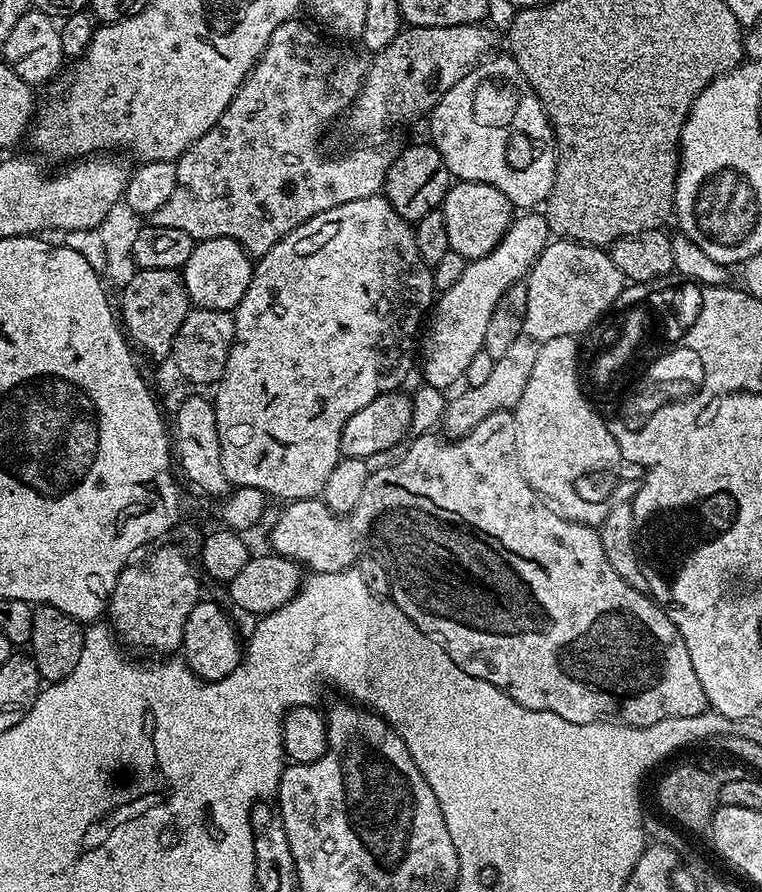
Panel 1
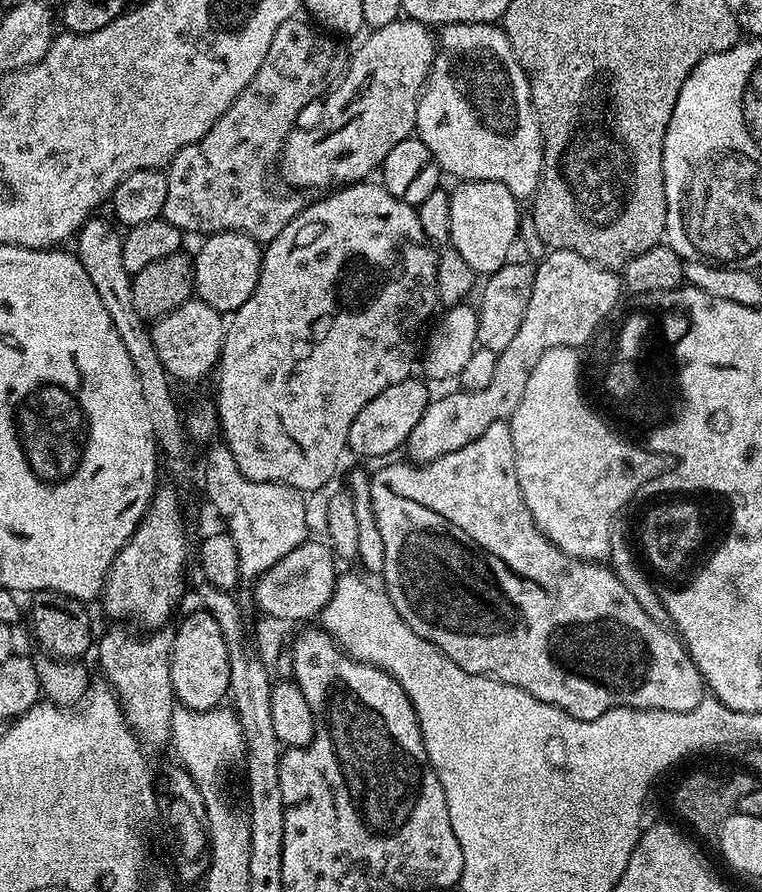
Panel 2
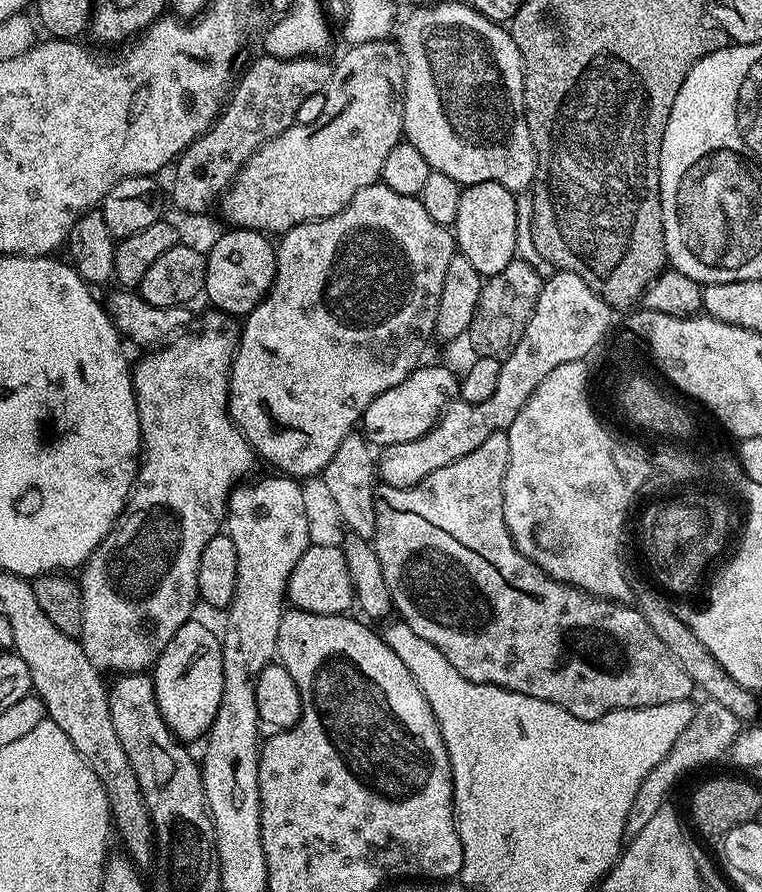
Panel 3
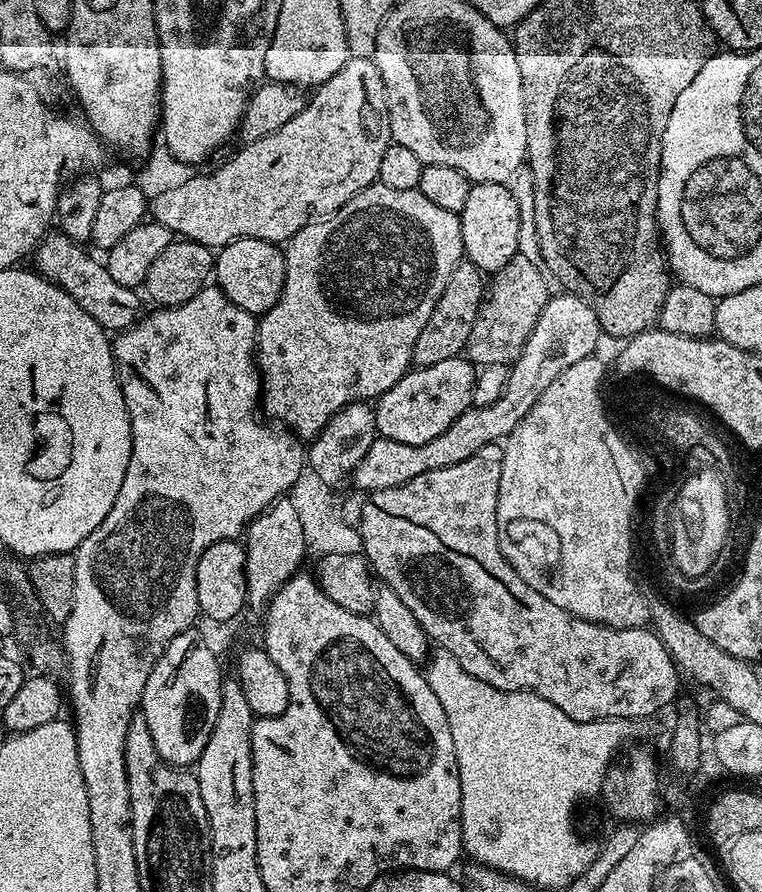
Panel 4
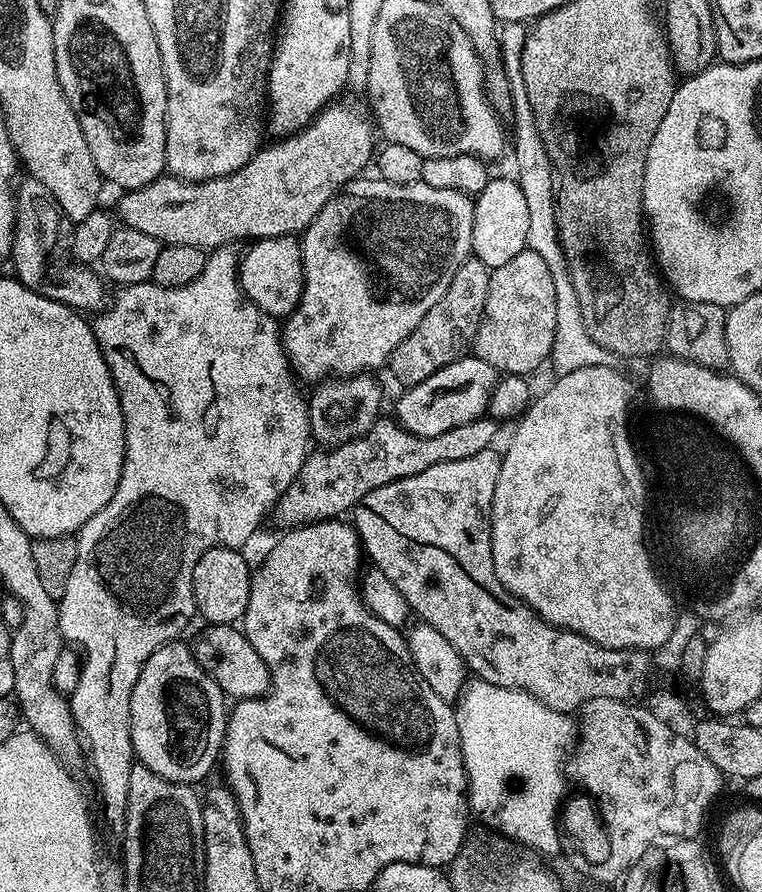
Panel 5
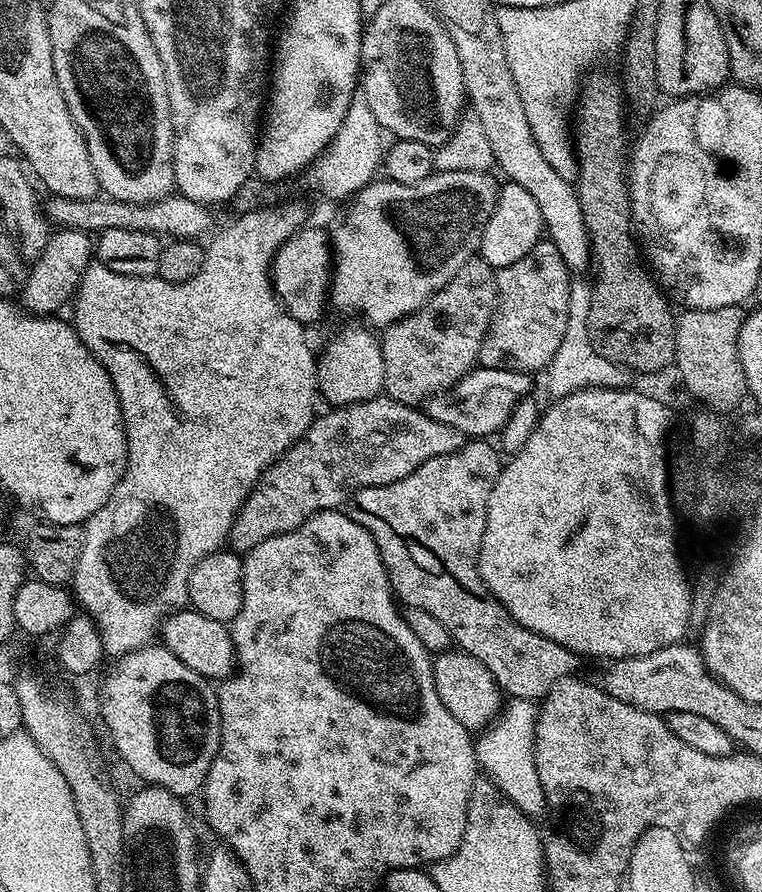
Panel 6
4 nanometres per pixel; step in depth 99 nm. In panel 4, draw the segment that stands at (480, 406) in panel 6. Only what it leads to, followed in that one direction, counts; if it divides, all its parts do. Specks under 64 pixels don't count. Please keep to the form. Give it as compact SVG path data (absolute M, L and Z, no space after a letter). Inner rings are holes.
M460 356L446 358L437 364L425 368L417 367L415 370L405 372L402 379L394 382L394 386L390 386L390 390L383 392L375 401L377 433L385 440L406 442L410 446L422 446L438 438L438 434L445 432L465 410L473 407L472 388L476 385L477 373L472 361Z

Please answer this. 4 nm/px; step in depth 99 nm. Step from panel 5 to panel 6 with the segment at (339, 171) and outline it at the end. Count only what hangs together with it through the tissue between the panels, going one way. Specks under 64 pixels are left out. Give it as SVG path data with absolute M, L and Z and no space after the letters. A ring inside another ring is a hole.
M179 194L163 196L149 204L131 204L125 200L93 198L91 200L71 200L52 196L46 204L46 215L57 229L73 228L79 232L99 234L107 228L118 230L142 230L155 232L161 238L200 238L212 224L212 216L207 207Z

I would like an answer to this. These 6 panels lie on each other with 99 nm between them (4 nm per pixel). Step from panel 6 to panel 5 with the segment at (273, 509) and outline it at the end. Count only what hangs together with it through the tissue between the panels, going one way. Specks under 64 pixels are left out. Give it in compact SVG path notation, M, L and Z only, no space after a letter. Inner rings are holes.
M381 418L367 434L356 440L337 444L327 450L313 451L308 461L302 466L298 482L290 485L280 496L280 501L274 509L274 520L276 516L277 522L282 526L281 529L291 530L309 522L343 517L351 513L357 502L366 498L366 494L370 494L370 490L378 490L378 486L386 486L410 474L422 474L422 470L430 470L430 466L438 466L438 462L459 462L461 458L470 458L478 454L478 450L493 447L497 443L496 428L498 428L497 421L481 418L474 422L466 422L466 426L454 426L454 430L446 430L442 434L419 436L410 434L397 424L395 419Z

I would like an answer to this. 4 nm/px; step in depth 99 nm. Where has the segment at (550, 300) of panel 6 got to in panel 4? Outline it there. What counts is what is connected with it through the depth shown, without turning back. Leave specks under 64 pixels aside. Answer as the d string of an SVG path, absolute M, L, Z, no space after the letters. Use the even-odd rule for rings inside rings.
M519 254L510 258L510 262L506 262L502 270L495 272L487 285L484 303L481 304L478 318L474 322L474 330L470 330L466 349L467 359L476 366L485 364L511 366L522 354L550 298L548 288L550 288L550 281L542 278L541 265L530 262L530 258Z

